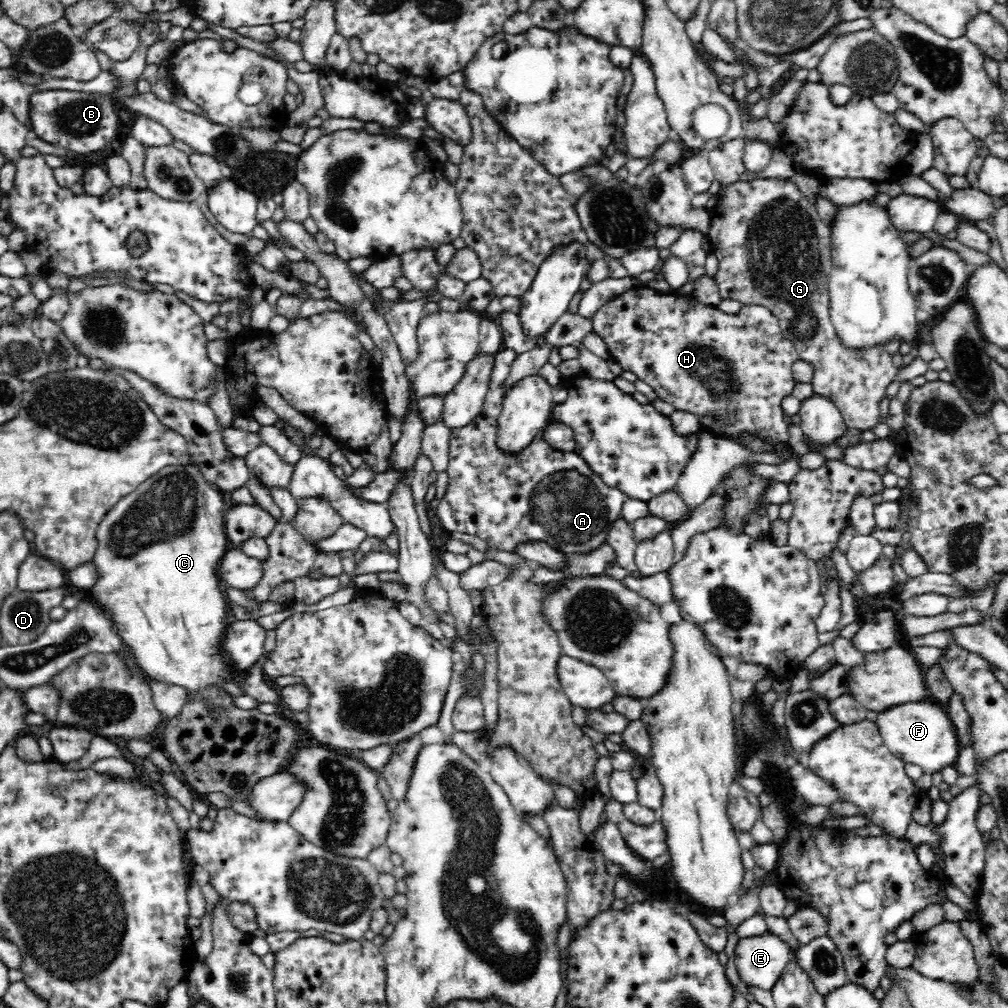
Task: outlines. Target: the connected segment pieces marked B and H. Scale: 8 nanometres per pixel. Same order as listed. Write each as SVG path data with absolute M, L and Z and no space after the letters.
M70 90L36 91L28 103L28 127L40 140L58 144L84 155L96 153L110 144L117 128L117 105L112 94L89 94L88 92L70 92Z
M641 286L627 290L622 295L610 300L591 318L594 321L593 333L602 337L610 356L614 357L614 360L622 365L624 371L636 374L640 380L643 380L655 390L657 398L672 404L675 410L690 411L698 415L702 426L712 435L735 440L737 432L744 429L744 431L758 433L762 437L770 437L782 442L787 442L789 439L789 424L783 419L782 400L792 394L795 382L791 368L799 360L799 356L794 345L784 338L777 318L769 310L762 306L744 305L738 314L724 314L716 307L698 303L691 295L680 295L678 293L665 295L648 286Z

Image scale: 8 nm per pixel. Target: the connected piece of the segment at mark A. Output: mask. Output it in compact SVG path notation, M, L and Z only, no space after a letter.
M504 346L493 356L482 412L468 426L451 433L446 470L449 483L444 498L434 503L433 508L446 533L456 531L478 536L490 547L504 552L514 553L514 547L520 542L546 542L564 556L570 552L590 552L606 541L608 528L621 517L628 498L620 490L609 487L574 451L556 450L540 436L519 457L505 456L496 448L495 430L505 392L503 380L506 380L516 356L516 351Z

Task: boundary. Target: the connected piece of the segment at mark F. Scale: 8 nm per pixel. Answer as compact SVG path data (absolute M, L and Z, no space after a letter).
M929 700L905 702L888 707L876 716L875 725L884 746L900 760L916 764L924 774L941 772L946 766L955 765L959 755L959 745L954 725L946 709Z

